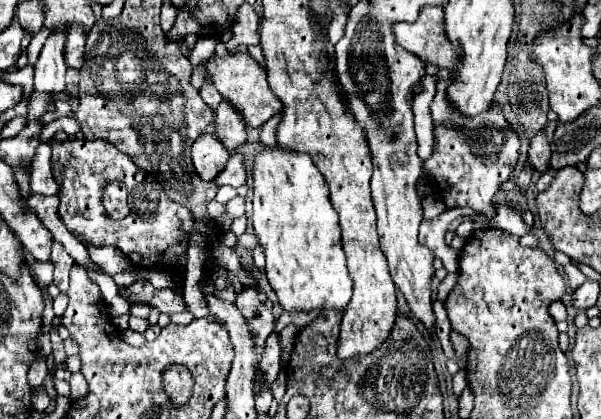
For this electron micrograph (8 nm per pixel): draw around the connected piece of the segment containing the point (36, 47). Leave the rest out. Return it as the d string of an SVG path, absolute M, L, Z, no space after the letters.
M43 26L42 29L32 38L30 44L26 48L28 65L35 66L49 33L50 30Z

